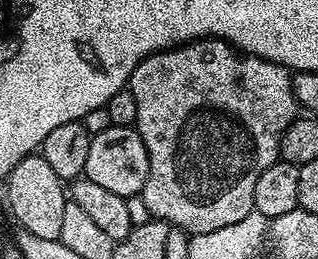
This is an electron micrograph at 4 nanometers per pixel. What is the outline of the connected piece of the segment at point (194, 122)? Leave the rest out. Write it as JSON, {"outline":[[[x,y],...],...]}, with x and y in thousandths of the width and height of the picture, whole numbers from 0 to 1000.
{"outline":[[[676,147],[601,154],[594,170],[566,170],[553,185],[525,185],[519,201],[487,201],[447,224],[447,239],[421,255],[421,286],[409,286],[396,332],[434,390],[434,456],[421,490],[447,548],[459,548],[459,595],[472,610],[472,656],[447,753],[475,846],[516,849],[604,911],[660,903],[660,888],[698,888],[698,873],[736,873],[736,857],[761,857],[761,842],[774,842],[774,826],[799,811],[799,718],[811,707],[811,683],[824,656],[836,656],[881,614],[887,517],[899,517],[899,502],[937,456],[918,301],[921,282],[874,239],[783,216],[780,205],[733,185],[714,154]]]}

